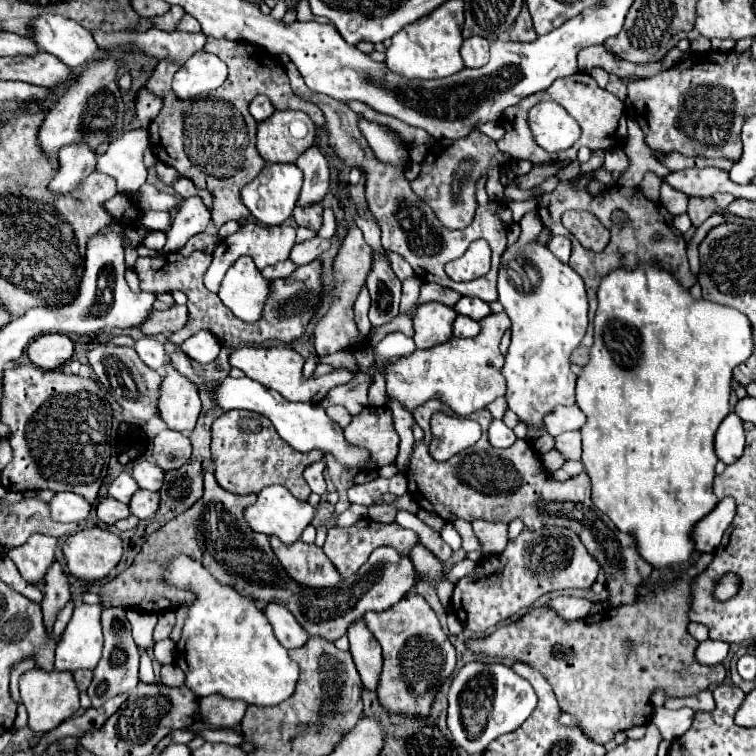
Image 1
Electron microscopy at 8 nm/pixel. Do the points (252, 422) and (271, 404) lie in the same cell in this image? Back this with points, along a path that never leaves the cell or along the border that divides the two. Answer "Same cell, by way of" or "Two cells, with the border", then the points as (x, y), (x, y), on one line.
Two cells, with the border (224, 411), (243, 409), (266, 416), (270, 423), (273, 423), (274, 431), (277, 431), (277, 434), (290, 447), (301, 452)

